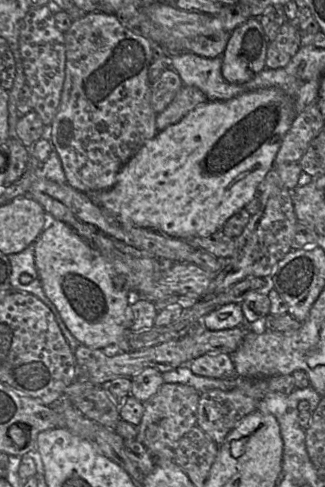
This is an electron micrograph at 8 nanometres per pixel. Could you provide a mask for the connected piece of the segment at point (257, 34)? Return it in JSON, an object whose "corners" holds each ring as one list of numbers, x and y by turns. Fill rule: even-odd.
{"corners":[[250,17,235,28,222,54,222,76,232,84,250,81,266,67,269,40,259,18]]}

